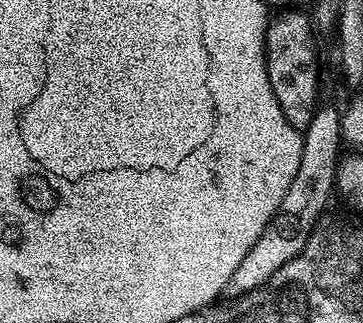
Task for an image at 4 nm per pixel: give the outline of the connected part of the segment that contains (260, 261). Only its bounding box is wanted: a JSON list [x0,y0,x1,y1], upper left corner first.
[228,104,343,295]

